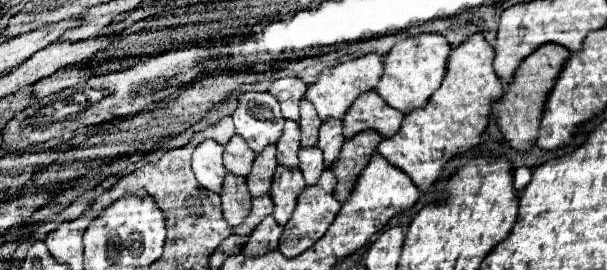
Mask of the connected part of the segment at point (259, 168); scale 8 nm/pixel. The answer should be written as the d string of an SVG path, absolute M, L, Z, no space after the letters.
M270 143L256 155L256 159L252 163L252 171L246 177L246 185L248 185L248 191L250 191L252 197L268 193L268 187L272 183L272 173L276 169L276 165L278 165L276 147Z

